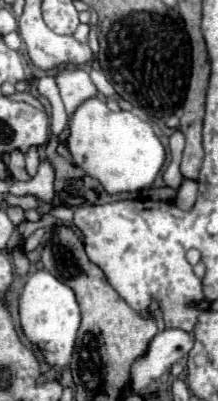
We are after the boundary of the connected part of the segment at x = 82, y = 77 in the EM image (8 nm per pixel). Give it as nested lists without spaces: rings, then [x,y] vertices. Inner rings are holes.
[[[66,68],[56,74],[56,82],[68,112],[68,118],[74,114],[74,110],[88,98],[96,98],[98,90],[92,84],[90,76],[82,68]]]

